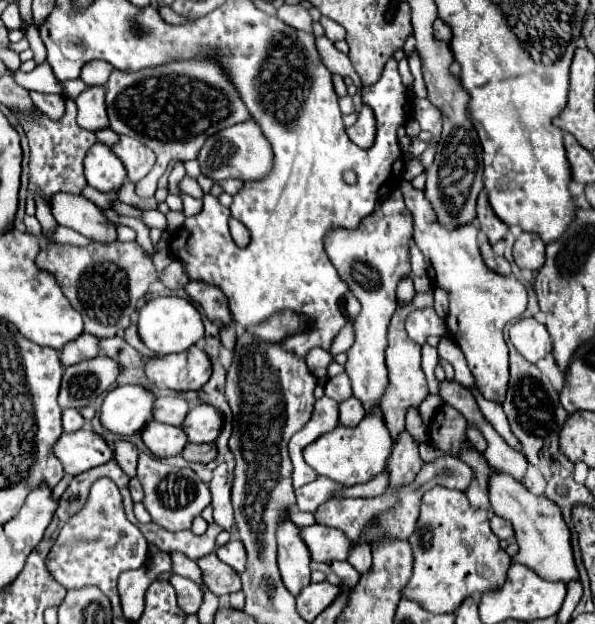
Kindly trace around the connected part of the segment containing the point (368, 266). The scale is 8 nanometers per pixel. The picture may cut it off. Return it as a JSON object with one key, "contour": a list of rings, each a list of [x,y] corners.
{"contour":[[[394,191],[390,197],[378,203],[378,209],[362,221],[358,229],[334,229],[326,235],[326,253],[334,263],[338,275],[350,285],[350,291],[362,303],[362,313],[354,321],[356,341],[348,349],[346,373],[352,381],[354,397],[360,399],[366,411],[378,403],[382,389],[386,389],[388,373],[384,365],[386,329],[396,311],[396,287],[404,277],[412,275],[410,267],[410,241],[414,233],[414,221],[404,205],[402,193]]]}

